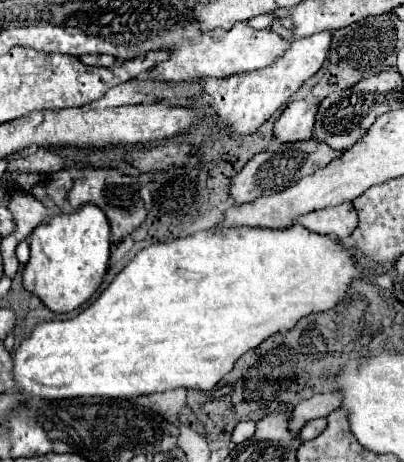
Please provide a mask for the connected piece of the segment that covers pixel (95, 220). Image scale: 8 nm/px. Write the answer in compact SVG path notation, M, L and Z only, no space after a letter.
M85 204L73 214L59 214L39 224L31 234L31 258L23 270L23 286L53 312L71 312L87 302L103 282L111 256L109 222L105 214Z

